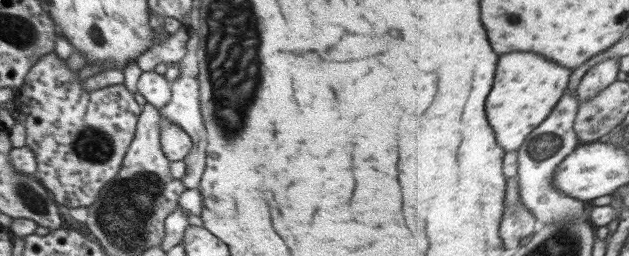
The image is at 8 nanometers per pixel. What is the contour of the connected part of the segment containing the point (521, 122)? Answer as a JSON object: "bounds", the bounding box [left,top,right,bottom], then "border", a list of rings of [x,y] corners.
{"bounds":[487,52,573,152],"border":[[[513,52],[501,56],[497,68],[497,84],[487,100],[488,122],[496,130],[496,137],[505,152],[519,151],[529,135],[540,127],[555,111],[561,96],[569,89],[573,70],[547,60],[535,52]]]}

